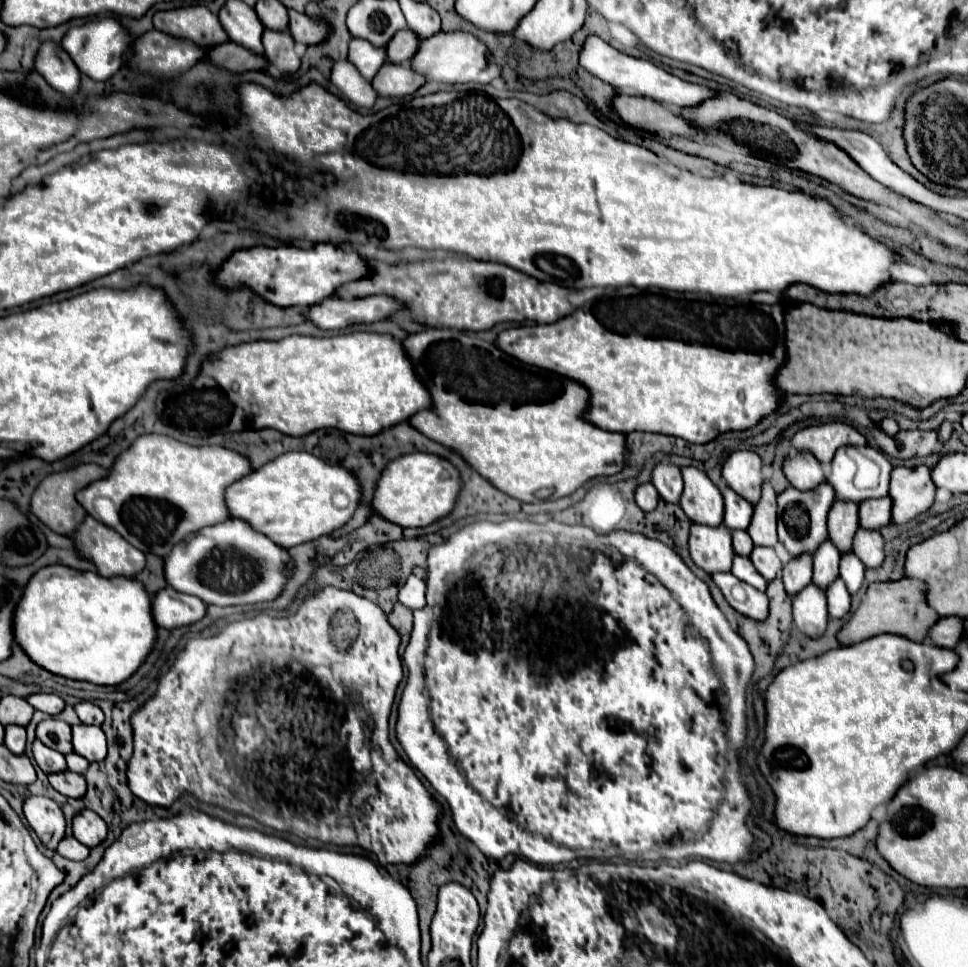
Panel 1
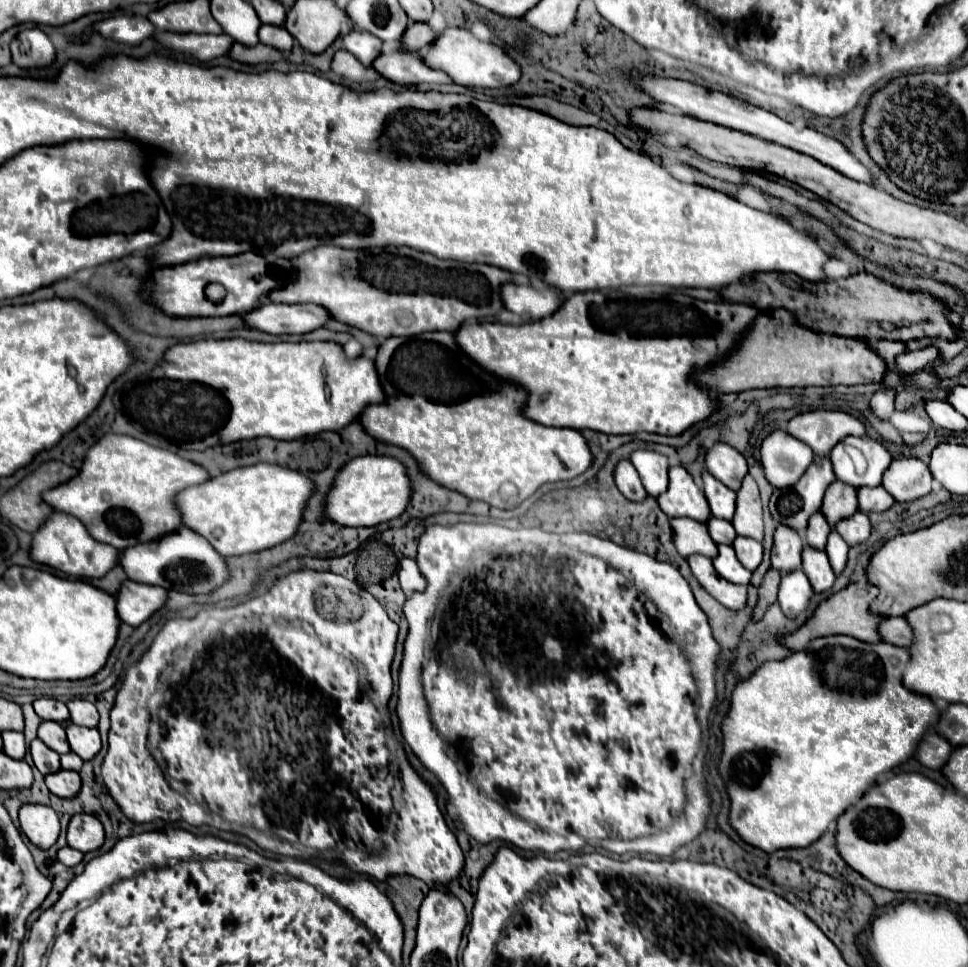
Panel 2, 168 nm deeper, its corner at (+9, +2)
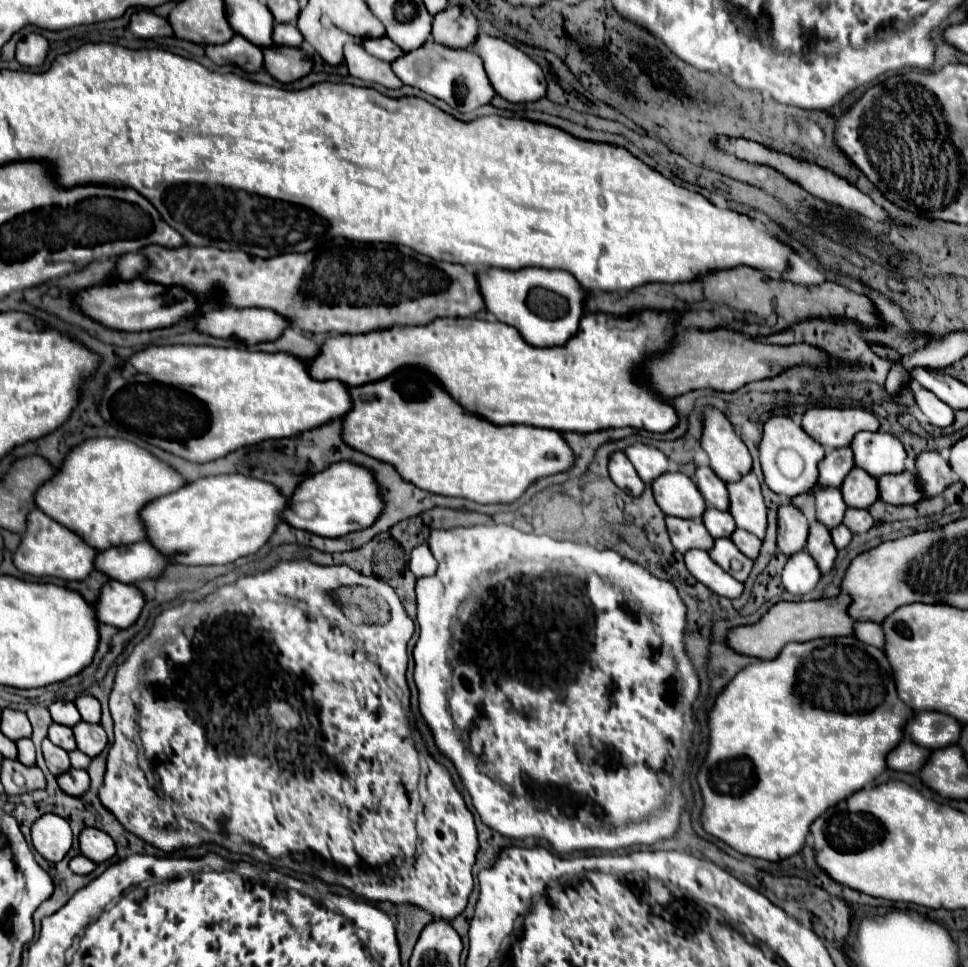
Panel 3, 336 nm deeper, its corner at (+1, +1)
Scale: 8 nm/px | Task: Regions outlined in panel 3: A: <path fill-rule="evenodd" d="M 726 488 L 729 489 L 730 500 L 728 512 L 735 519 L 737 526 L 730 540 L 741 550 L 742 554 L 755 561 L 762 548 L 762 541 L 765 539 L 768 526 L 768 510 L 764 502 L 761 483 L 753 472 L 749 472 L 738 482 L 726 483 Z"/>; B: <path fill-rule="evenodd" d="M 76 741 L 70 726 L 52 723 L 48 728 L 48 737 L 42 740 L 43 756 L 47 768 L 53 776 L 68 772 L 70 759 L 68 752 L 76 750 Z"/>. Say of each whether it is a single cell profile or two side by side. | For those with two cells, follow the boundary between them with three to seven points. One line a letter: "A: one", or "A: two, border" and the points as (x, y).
A: two, border (737, 529), (745, 529), (753, 533), (761, 541)
B: two, border (47, 739), (57, 745), (67, 752)

